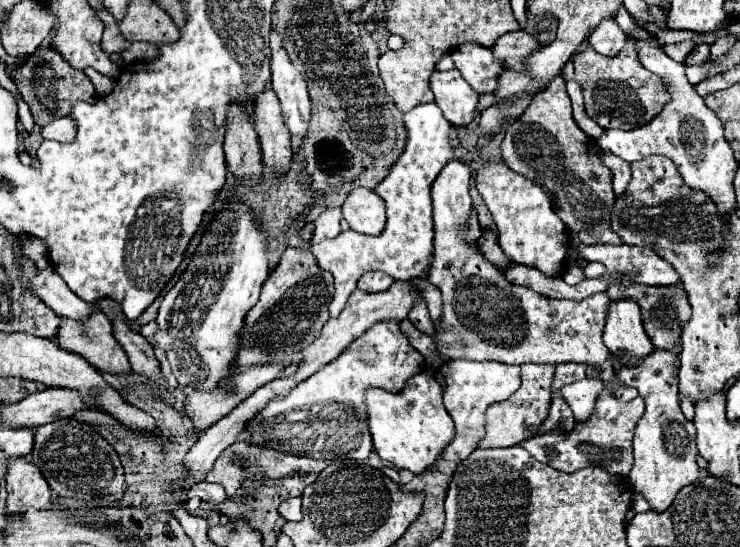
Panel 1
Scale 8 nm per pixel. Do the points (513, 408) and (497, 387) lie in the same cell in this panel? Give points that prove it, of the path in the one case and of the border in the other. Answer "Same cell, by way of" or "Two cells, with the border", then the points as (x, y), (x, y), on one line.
Two cells, with the border (479, 447), (479, 442), (483, 440), (486, 434), (486, 411), (489, 409), (489, 406), (508, 400), (519, 390), (521, 385), (520, 365)

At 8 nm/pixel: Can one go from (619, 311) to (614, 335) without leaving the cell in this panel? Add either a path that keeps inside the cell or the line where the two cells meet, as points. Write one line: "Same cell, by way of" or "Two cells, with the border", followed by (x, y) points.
Same cell, by way of (624, 324)

